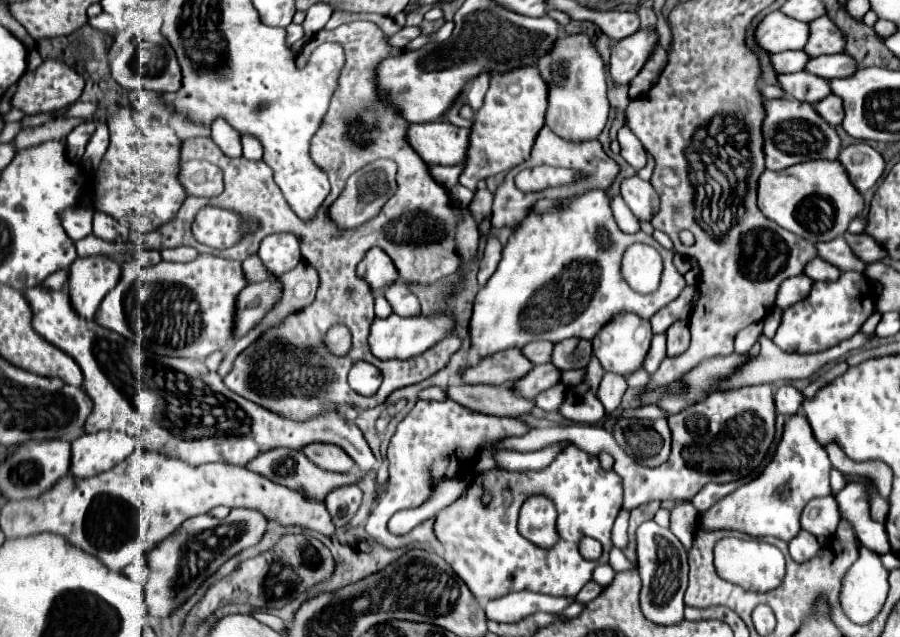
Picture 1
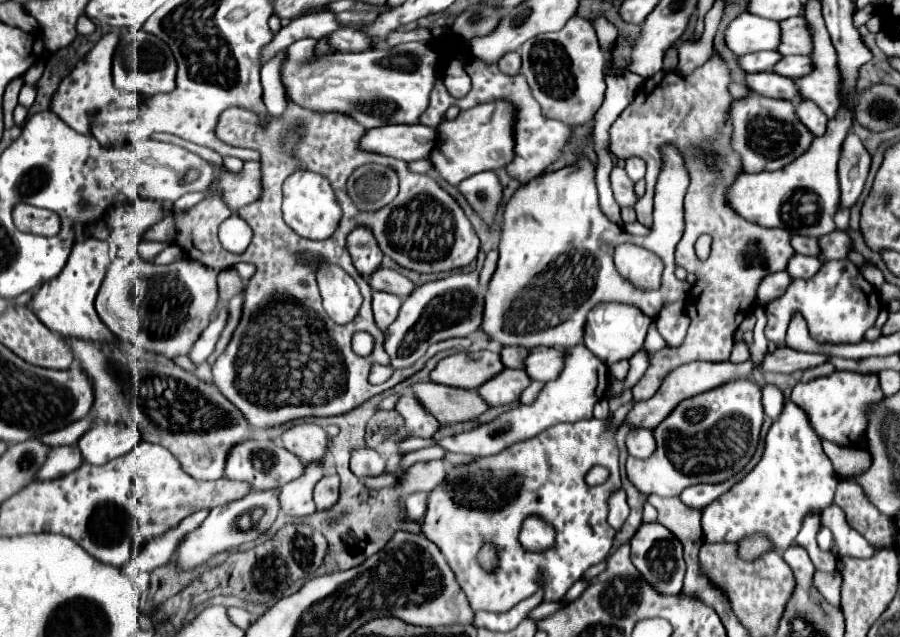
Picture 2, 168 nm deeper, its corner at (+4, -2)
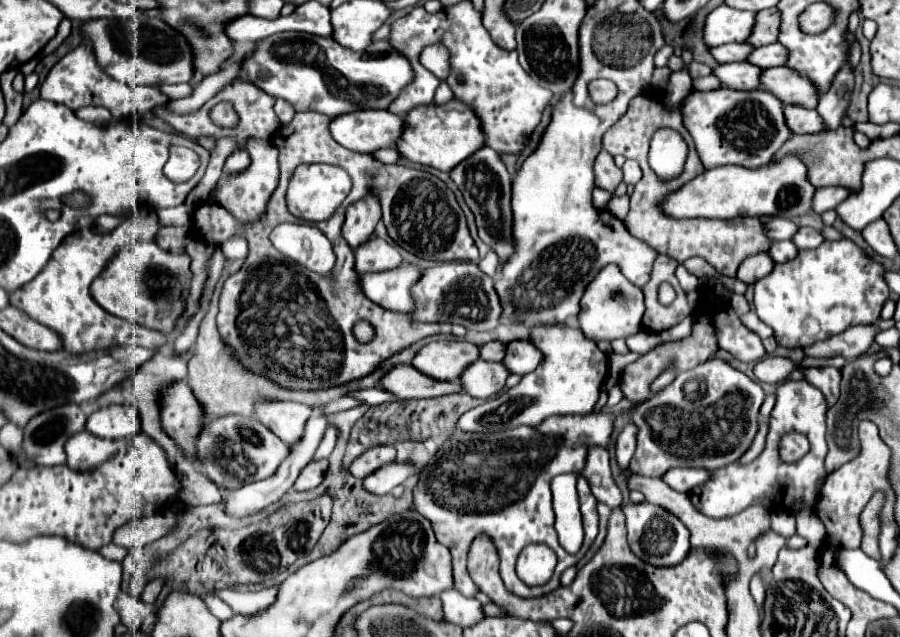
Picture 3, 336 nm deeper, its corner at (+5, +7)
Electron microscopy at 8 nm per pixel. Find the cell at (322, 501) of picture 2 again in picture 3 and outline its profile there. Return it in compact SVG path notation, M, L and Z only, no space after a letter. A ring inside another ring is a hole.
M311 460L299 474L299 478L295 480L293 488L295 490L311 490L315 486L321 484L323 474L327 470L327 460Z

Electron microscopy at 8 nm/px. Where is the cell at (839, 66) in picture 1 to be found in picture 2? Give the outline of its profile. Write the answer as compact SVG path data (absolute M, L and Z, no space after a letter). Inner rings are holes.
M784 57L784 59L774 67L774 71L780 73L780 75L798 79L800 75L808 75L808 71L812 71L812 67L814 67L814 63L812 63L810 57Z

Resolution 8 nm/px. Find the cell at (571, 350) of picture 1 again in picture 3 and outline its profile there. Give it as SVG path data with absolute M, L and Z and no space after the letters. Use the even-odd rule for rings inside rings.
M515 340L515 342L509 342L509 346L507 346L503 366L507 366L507 370L511 374L523 376L523 374L533 372L541 360L543 360L543 354L531 342Z

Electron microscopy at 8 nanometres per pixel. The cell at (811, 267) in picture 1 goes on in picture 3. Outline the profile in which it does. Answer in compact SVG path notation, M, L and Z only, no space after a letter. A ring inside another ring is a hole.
M787 240L787 242L773 242L771 250L767 250L767 254L775 262L787 262L787 260L797 256L797 248L795 248L795 244L791 240Z

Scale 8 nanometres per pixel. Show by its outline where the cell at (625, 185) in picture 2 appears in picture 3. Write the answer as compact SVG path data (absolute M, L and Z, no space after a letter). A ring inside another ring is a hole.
M607 150L599 152L595 166L593 166L593 172L595 172L595 186L599 186L607 192L615 192L617 184L623 180L621 170L615 166L613 156Z

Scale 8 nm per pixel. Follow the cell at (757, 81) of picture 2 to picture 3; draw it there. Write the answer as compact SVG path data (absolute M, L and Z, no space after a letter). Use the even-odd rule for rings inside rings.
M733 62L733 64L719 64L713 70L713 74L719 78L721 86L735 90L755 90L759 88L761 68L749 62Z

